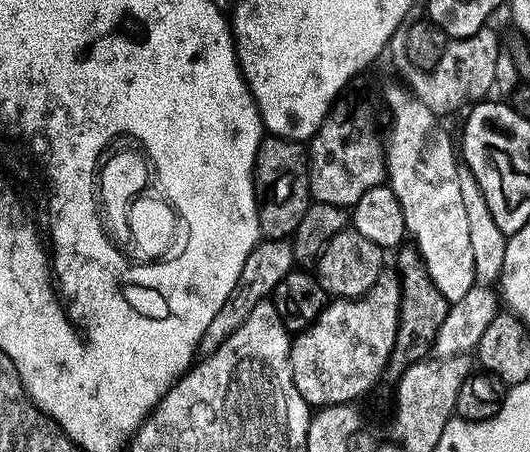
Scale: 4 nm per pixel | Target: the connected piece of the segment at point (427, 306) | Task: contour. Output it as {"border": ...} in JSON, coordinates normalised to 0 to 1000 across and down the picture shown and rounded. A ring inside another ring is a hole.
{"border":[[[758,551],[749,571],[745,595],[755,606],[757,622],[757,677],[751,681],[751,726],[745,743],[742,777],[732,801],[732,825],[755,832],[775,805],[796,799],[815,777],[817,757],[825,750],[828,726],[843,699],[849,668],[821,637],[813,611],[806,602],[802,580],[785,551]],[[789,642],[789,650],[779,650]]]}

